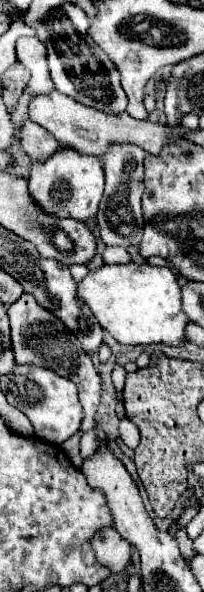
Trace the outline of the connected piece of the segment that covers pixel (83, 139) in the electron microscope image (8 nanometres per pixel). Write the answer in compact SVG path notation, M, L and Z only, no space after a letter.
M53 91L49 95L37 95L29 105L29 115L31 115L31 121L51 131L63 147L75 149L83 155L95 155L95 157L101 157L113 143L137 143L147 153L155 155L163 145L169 143L169 135L175 135L175 129L167 129L167 125L137 121L137 119L131 119L127 113L107 115L103 111L89 109L87 105L81 105L73 97L67 97L59 91Z

